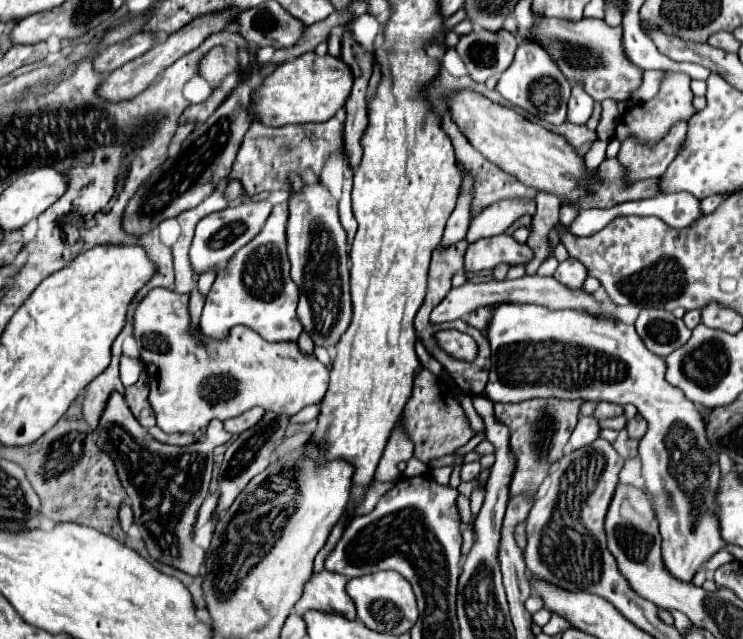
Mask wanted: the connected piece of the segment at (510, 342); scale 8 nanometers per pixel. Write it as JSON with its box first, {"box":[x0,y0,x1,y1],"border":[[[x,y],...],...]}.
{"box":[485,304,727,582],"border":[[[501,304],[493,308],[485,336],[491,346],[491,372],[485,394],[493,402],[523,402],[531,398],[555,396],[637,406],[639,414],[649,424],[645,438],[639,442],[645,488],[653,496],[653,510],[663,536],[663,562],[675,578],[689,582],[703,562],[727,546],[719,534],[715,500],[721,482],[719,462],[715,450],[711,450],[711,444],[707,442],[703,414],[683,396],[679,388],[665,380],[667,362],[645,348],[643,340],[635,332],[635,326],[627,326],[619,320],[599,320],[577,310],[547,310],[535,304]]]}

